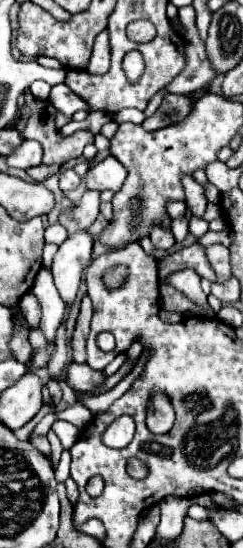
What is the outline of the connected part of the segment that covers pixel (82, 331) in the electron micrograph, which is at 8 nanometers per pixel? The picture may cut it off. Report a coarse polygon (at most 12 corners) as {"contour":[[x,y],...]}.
{"contour":[[85,294],[71,338],[71,358],[85,362],[93,306]]}

